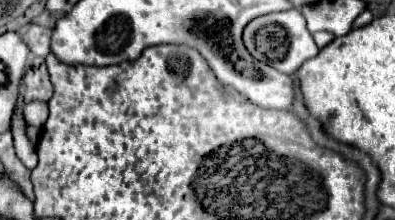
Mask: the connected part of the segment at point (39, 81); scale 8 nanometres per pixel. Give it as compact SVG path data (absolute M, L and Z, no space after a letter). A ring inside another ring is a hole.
M31 58L27 64L27 74L23 76L25 84L25 104L39 100L39 102L49 102L53 94L53 84L49 80L45 60L43 58Z

